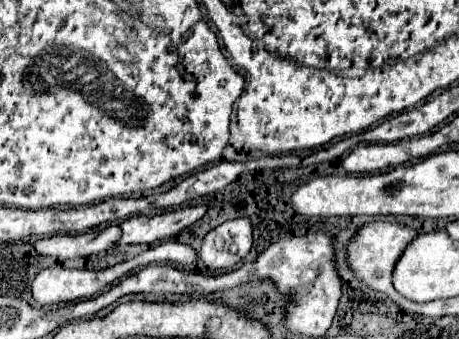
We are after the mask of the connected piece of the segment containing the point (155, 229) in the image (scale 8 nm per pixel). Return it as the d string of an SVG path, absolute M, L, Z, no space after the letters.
M198 205L198 207L184 207L178 211L160 213L152 217L146 215L130 217L120 225L122 237L116 241L116 245L134 245L134 243L142 245L142 243L170 239L178 235L182 229L196 223L204 213L206 213L206 205Z

